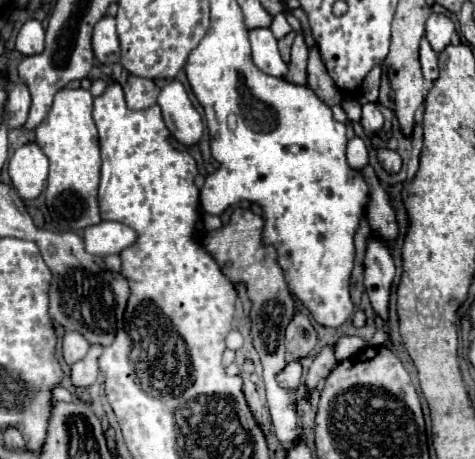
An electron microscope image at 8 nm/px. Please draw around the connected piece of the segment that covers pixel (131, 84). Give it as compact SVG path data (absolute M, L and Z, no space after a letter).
M130 76L124 86L126 104L132 110L144 110L154 106L158 94L160 94L160 88L152 80L140 78L140 76Z

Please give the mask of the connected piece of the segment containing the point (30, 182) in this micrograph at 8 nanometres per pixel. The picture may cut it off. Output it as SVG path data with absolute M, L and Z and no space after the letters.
M28 142L12 154L8 162L8 174L20 198L32 200L40 196L48 176L48 160L36 142Z

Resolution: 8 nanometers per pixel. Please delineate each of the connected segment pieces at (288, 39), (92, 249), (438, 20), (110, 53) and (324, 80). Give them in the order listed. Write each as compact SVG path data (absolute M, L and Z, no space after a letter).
M290 32L288 36L284 36L282 40L278 40L278 50L280 50L280 56L282 56L282 60L288 64L290 62L290 46L292 46L292 42L294 42L294 36L296 36L296 32Z
M100 222L96 226L88 226L84 230L86 252L106 258L110 254L120 254L124 248L136 242L138 234L120 222Z
M432 14L426 22L426 38L436 54L440 54L450 42L456 32L454 22L444 14Z
M104 16L96 22L92 34L94 56L100 64L116 64L120 62L120 42L116 34L116 20L112 16Z
M317 45L310 49L307 74L307 85L316 92L316 96L320 96L320 100L324 100L328 106L342 102L342 92L336 88L334 80L326 72Z

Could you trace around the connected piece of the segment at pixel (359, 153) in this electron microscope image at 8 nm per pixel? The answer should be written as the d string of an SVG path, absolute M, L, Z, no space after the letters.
M354 136L354 138L348 142L346 158L348 158L348 166L350 166L350 168L356 168L356 170L362 170L362 168L368 164L368 148L366 148L366 144L364 144L362 138Z

